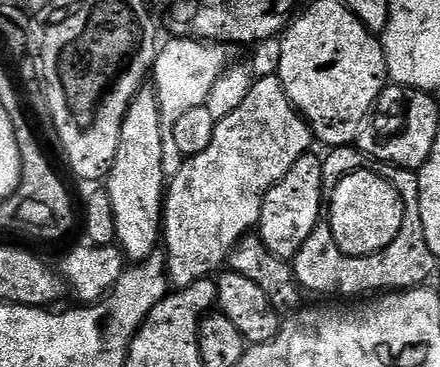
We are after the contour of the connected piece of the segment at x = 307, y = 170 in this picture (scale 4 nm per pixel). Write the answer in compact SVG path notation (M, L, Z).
M308 154L297 158L297 162L293 162L293 170L289 170L289 174L285 174L285 178L281 178L281 182L277 182L277 186L273 186L269 194L265 194L257 235L277 258L294 261L305 238L309 238L309 234L313 234L313 230L321 223L319 211L322 213L325 208L323 183L325 177L322 159L318 155L315 157L315 154Z

